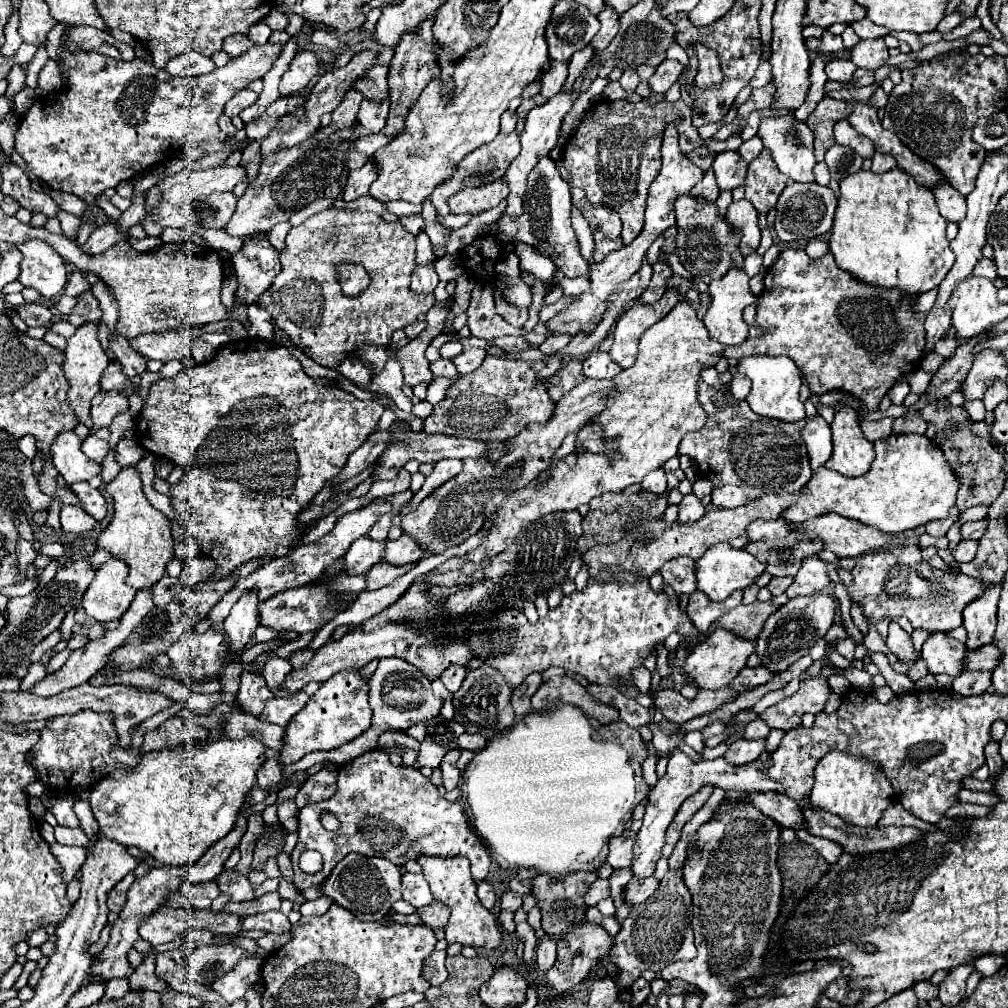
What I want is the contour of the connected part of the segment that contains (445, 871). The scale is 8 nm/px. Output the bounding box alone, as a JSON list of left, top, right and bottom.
[418,857,502,949]

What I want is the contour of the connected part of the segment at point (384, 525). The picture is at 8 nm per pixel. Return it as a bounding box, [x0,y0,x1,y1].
[368,513,392,541]

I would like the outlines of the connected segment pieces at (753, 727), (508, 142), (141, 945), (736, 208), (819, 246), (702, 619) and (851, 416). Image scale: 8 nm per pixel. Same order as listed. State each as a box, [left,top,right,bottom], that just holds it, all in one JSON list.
[[742,719,770,739],[430,133,520,215],[130,939,170,993],[728,199,760,257],[805,239,828,257],[688,591,742,633],[824,407,874,477]]

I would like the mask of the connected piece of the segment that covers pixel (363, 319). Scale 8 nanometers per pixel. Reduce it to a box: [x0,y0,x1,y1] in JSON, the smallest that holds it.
[258,209,436,369]

